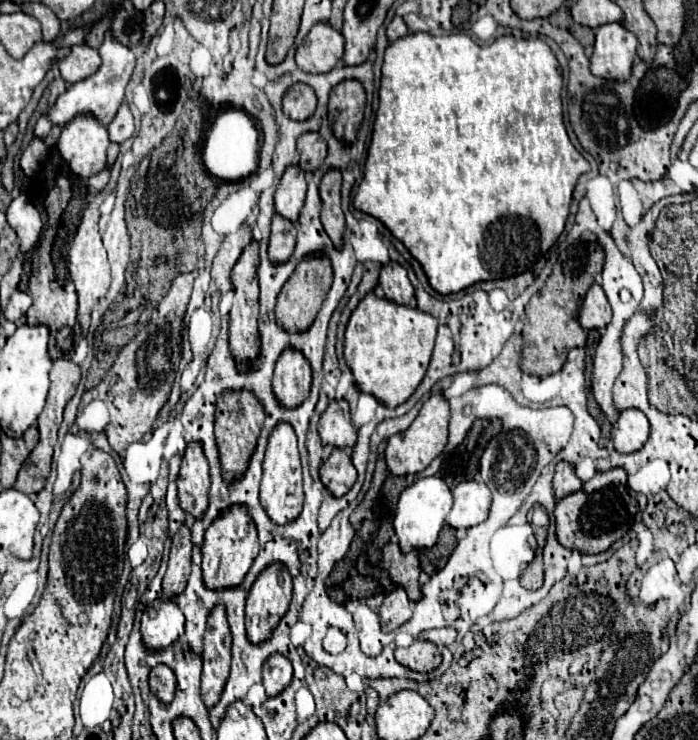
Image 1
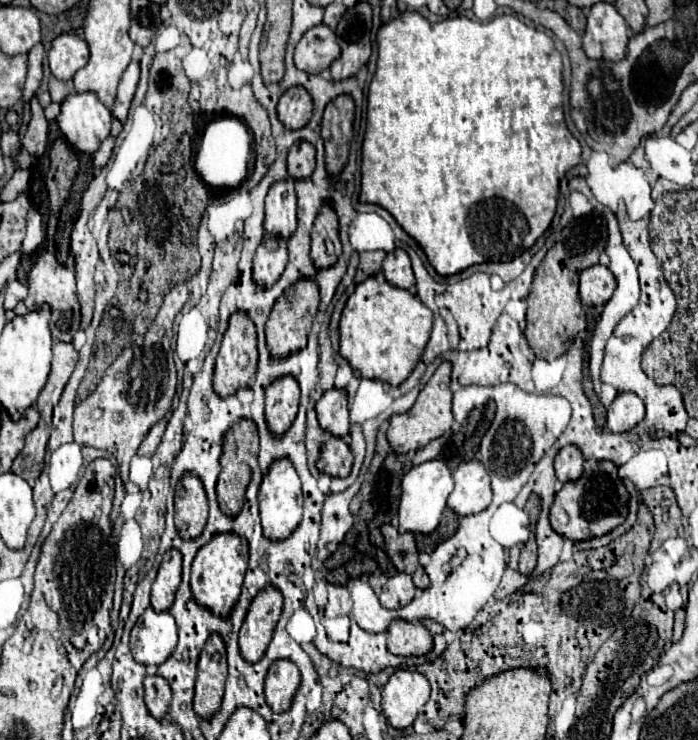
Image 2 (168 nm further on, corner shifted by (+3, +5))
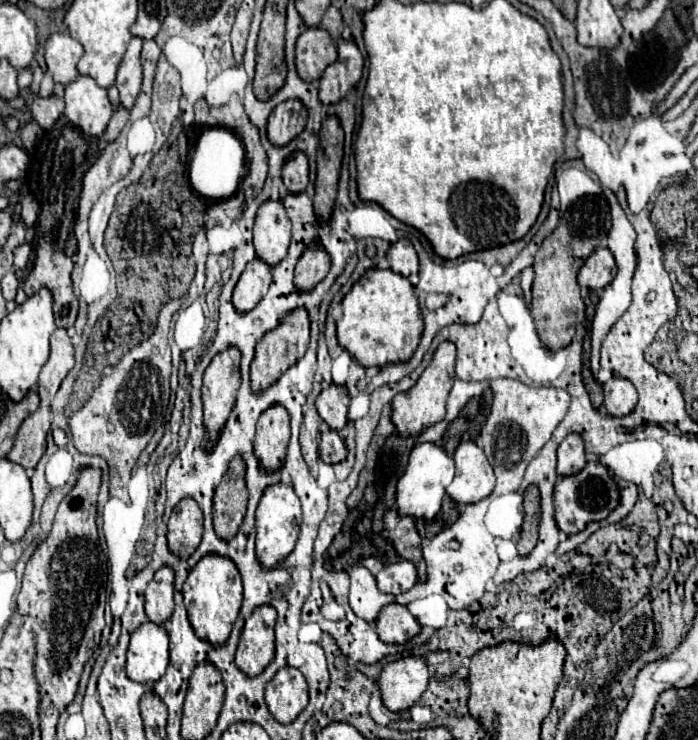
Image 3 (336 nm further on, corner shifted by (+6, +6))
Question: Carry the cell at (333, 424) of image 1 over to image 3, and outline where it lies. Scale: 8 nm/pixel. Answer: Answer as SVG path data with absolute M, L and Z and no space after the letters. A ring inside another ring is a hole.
M330 385L316 397L316 409L324 423L328 423L330 429L342 431L346 427L346 413L348 413L348 389L340 385Z

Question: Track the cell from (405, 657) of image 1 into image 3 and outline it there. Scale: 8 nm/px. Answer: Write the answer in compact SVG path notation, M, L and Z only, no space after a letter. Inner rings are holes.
M392 603L384 607L376 619L376 631L384 643L394 643L394 645L404 645L412 637L420 633L422 625L418 619L398 603Z

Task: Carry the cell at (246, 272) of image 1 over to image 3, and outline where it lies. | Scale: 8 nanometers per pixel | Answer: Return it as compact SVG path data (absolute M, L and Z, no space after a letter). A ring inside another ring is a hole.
M228 347L218 353L204 373L202 401L204 401L204 425L208 435L208 447L216 441L220 427L224 427L240 389L240 357L236 347Z

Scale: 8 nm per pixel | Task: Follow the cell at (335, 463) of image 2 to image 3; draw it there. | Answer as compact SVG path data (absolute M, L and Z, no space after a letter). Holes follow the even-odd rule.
M332 429L322 433L322 441L318 445L318 451L320 451L322 461L328 463L328 465L336 465L336 463L344 461L346 453L348 453L342 437L336 431L332 431Z

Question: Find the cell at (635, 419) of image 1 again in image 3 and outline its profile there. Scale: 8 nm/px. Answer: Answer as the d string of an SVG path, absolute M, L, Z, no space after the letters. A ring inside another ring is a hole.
M612 377L604 385L604 407L608 415L626 417L634 411L636 403L638 403L638 393L632 387L632 383L628 383L628 379Z

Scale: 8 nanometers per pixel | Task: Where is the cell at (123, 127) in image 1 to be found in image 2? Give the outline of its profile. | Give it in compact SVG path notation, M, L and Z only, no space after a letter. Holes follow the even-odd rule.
M133 60L127 70L123 72L123 78L119 82L119 92L117 92L117 100L115 100L115 108L113 108L113 116L119 118L121 122L127 120L127 112L135 94L135 88L139 84L139 62Z

